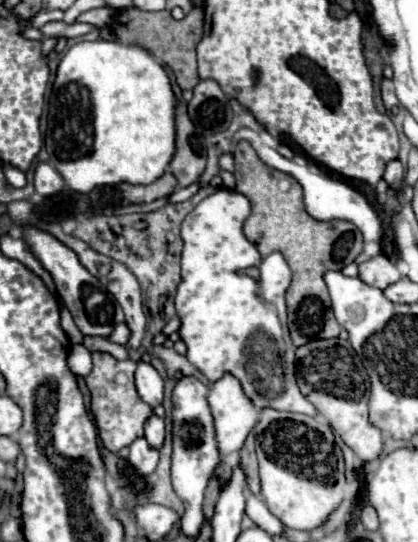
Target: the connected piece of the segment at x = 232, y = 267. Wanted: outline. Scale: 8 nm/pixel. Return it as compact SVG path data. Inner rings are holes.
M218 188L206 200L202 200L182 224L182 282L176 292L176 312L182 320L180 336L188 346L186 358L208 378L210 384L224 374L232 374L240 380L246 398L256 408L274 408L284 412L298 412L316 416L318 410L302 396L296 384L296 358L292 340L286 328L286 304L284 294L290 286L290 268L282 254L262 258L258 248L250 244L242 234L242 224L250 216L250 202L246 196Z

